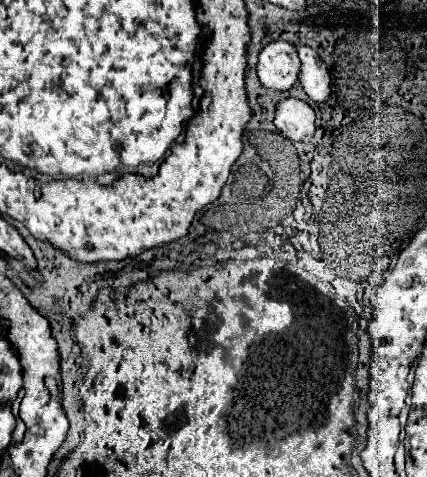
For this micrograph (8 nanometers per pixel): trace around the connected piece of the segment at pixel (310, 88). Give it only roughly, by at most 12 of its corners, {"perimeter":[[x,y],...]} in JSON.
{"perimeter":[[298,46],[300,84],[316,104],[326,104],[330,70],[320,56]]}

